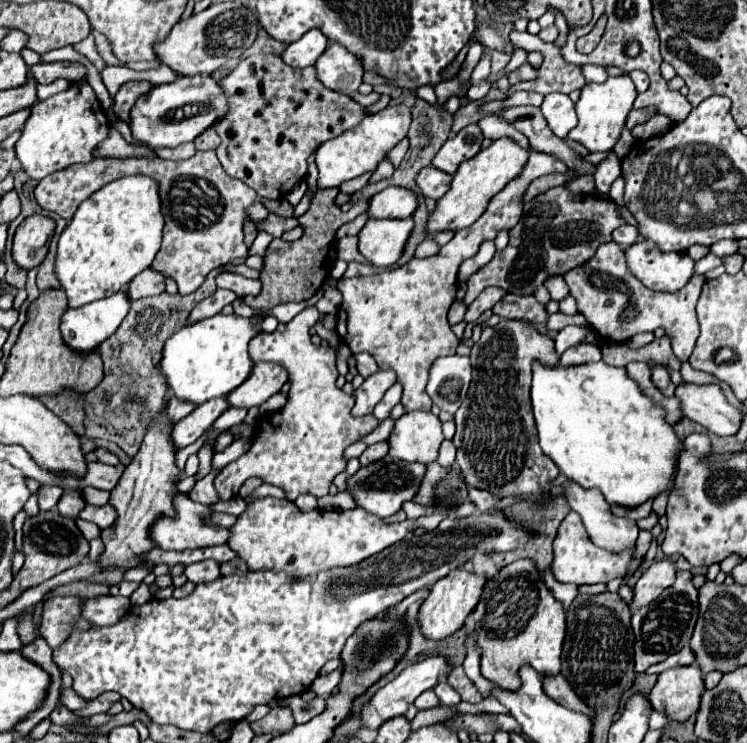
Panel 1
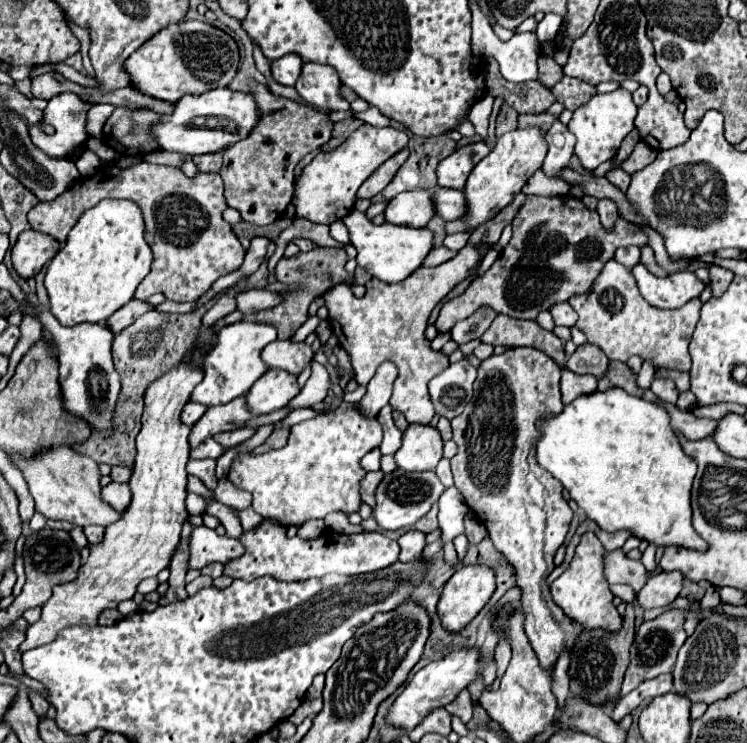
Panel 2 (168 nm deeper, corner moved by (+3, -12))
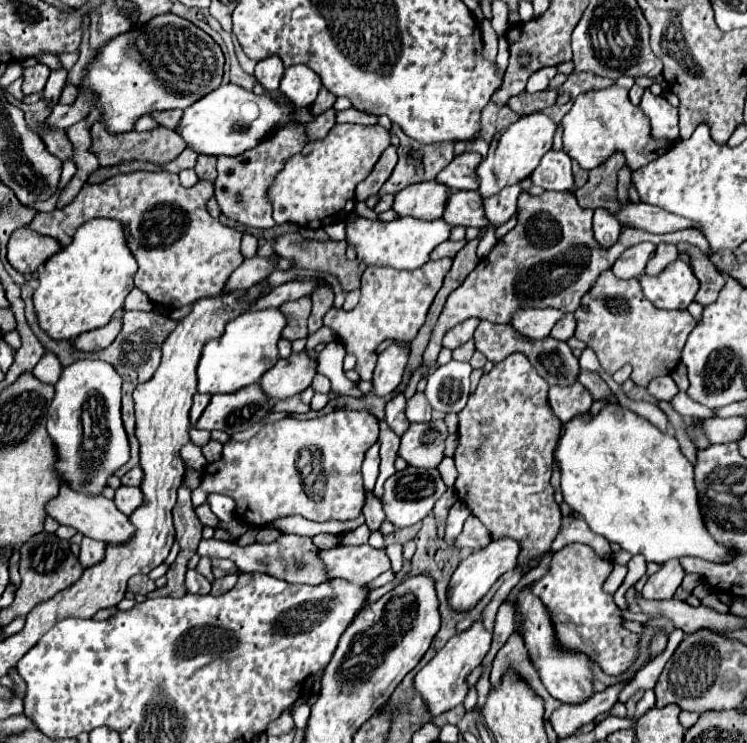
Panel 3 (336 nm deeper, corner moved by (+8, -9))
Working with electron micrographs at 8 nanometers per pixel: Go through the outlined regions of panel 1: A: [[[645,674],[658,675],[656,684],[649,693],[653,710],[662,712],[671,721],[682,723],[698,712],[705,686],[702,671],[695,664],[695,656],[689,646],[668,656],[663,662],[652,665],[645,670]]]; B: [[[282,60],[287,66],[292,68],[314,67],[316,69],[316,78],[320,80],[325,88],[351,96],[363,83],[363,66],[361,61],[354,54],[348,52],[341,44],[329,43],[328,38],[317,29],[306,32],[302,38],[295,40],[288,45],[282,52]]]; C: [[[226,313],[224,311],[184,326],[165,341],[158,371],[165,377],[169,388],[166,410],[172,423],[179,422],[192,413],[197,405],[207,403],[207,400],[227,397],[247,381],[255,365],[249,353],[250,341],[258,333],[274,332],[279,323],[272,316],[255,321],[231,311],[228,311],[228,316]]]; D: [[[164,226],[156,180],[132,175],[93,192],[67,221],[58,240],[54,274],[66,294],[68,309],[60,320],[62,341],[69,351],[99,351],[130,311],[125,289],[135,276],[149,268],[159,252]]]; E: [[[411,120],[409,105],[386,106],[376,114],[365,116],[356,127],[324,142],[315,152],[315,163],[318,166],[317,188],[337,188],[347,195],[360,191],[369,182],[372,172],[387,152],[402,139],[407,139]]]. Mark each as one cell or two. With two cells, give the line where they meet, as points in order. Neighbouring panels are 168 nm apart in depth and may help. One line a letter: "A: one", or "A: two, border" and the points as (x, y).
A: two, border (694, 664), (670, 667), (659, 675)
B: two, border (330, 44), (315, 60), (313, 66)
C: two, border (170, 395), (173, 394), (186, 402), (197, 404)
D: two, border (124, 291), (116, 291), (84, 305), (68, 308)
E: two, border (371, 172), (366, 171), (351, 179), (347, 179), (339, 188)

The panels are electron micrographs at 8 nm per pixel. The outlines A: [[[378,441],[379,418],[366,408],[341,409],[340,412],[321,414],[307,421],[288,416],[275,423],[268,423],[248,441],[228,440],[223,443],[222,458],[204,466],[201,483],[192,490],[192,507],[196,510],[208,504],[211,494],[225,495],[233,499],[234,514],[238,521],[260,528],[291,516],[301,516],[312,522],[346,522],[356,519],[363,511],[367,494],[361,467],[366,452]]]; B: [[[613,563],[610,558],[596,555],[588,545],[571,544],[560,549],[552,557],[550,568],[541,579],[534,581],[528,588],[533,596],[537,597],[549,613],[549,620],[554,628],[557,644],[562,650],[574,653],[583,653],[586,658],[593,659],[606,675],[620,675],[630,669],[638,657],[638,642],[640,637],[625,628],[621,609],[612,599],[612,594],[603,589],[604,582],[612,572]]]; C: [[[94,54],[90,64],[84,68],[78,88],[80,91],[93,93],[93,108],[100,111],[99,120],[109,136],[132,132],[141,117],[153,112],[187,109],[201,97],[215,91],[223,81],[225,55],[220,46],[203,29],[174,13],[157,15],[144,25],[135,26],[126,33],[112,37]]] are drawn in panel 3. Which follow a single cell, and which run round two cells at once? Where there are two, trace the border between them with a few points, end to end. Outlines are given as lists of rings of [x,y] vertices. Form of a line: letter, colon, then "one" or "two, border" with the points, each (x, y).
A: one
B: one
C: one

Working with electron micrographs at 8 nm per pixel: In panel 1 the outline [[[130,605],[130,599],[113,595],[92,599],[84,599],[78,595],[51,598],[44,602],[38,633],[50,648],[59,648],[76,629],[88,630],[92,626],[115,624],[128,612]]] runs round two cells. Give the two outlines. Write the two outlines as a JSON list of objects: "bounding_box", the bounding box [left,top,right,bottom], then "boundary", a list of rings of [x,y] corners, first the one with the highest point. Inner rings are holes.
[{"bounding_box":[38,595,93,648],"boundary":[[[78,595],[55,597],[44,602],[38,633],[50,648],[59,648],[76,629],[88,630],[93,626],[81,615],[84,602],[85,599]]]},{"bounding_box":[81,596,131,626],"boundary":[[[99,596],[85,599],[81,608],[81,615],[93,626],[115,624],[128,612],[131,602],[122,596]]]}]

